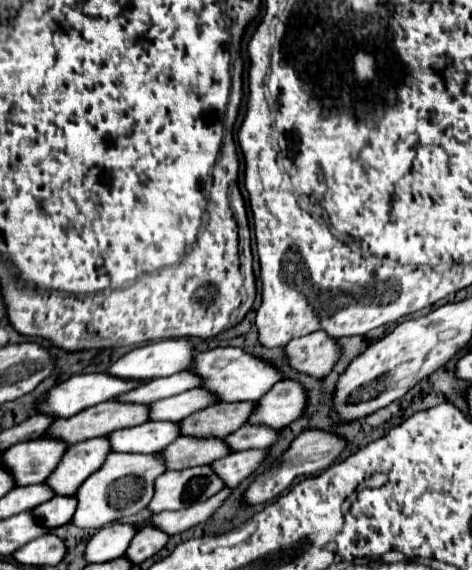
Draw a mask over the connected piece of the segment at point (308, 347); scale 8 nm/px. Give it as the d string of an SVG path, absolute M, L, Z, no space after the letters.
M316 331L312 335L292 339L284 347L284 357L288 367L322 379L332 371L336 357L340 357L340 349L336 349L336 341L332 337L324 331Z

